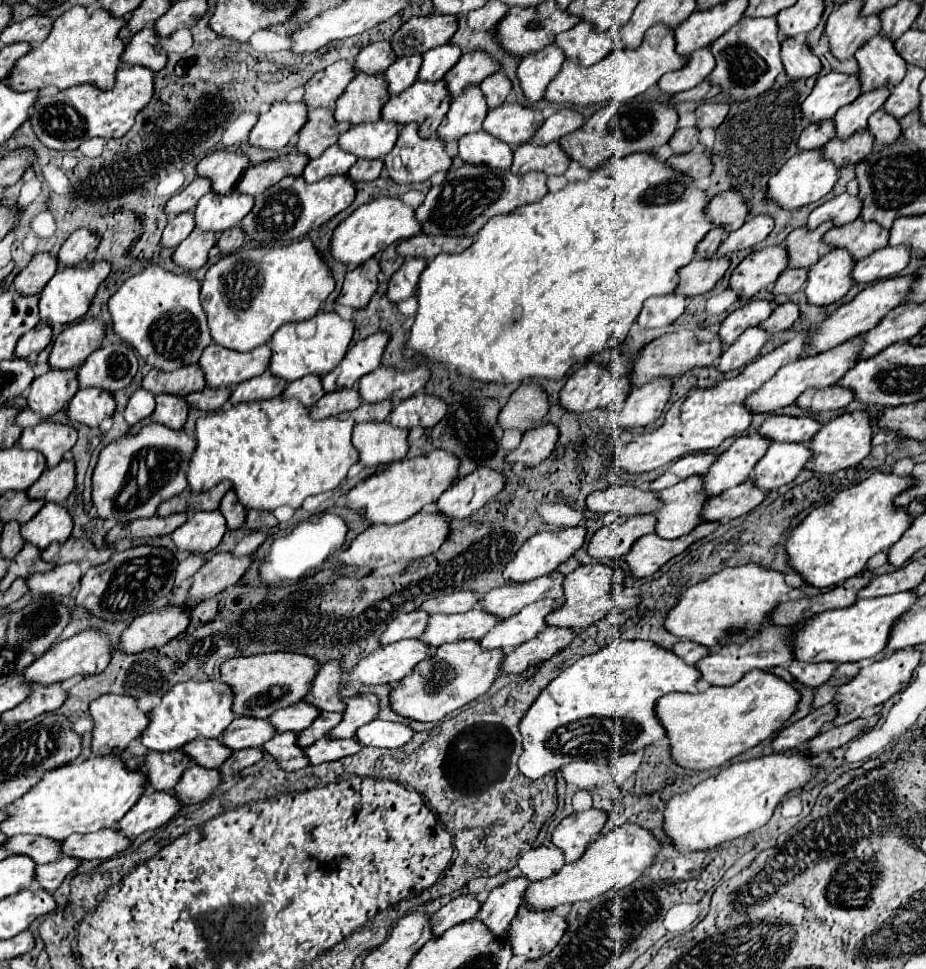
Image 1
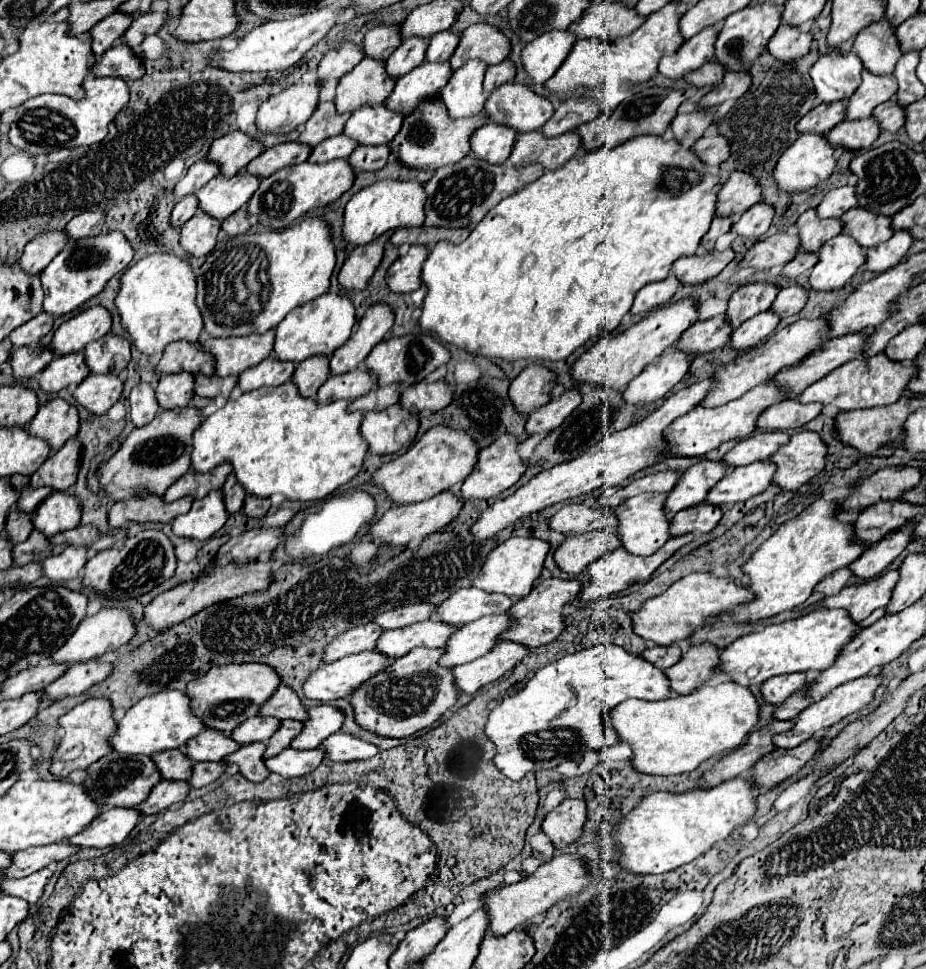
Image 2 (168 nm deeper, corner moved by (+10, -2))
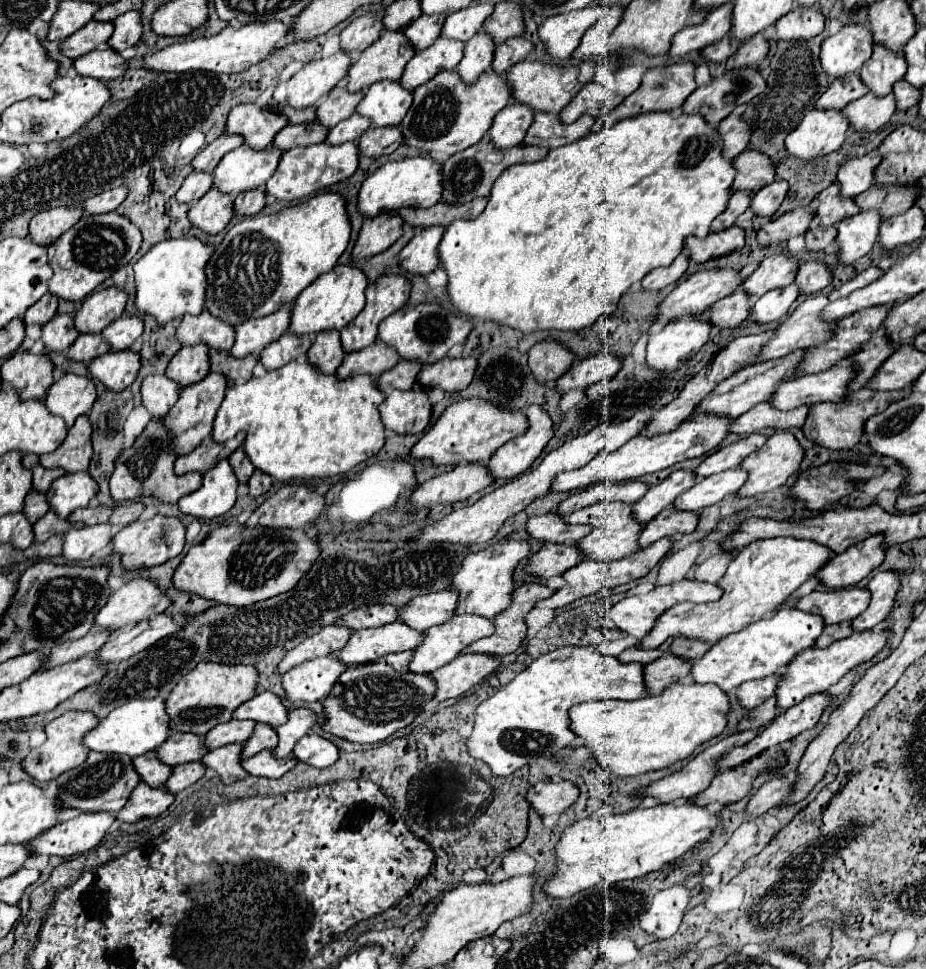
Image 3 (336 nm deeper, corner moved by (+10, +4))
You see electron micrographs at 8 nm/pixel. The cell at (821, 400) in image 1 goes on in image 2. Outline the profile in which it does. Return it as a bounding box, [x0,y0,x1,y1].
[756,399,822,431]

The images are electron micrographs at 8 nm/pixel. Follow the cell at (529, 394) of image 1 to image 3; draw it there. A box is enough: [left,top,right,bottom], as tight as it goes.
[528,341,574,383]

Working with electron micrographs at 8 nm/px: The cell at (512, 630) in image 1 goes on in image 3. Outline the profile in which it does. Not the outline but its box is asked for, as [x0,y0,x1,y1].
[410,613,494,673]

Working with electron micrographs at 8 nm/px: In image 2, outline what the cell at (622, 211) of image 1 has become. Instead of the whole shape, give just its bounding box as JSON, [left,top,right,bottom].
[420,135,722,361]

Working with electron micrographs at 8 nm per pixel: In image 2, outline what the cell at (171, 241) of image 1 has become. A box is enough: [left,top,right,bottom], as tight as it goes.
[172,195,198,227]

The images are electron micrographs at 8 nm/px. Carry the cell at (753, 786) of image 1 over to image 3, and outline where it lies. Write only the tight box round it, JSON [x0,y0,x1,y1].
[544,799,722,897]

